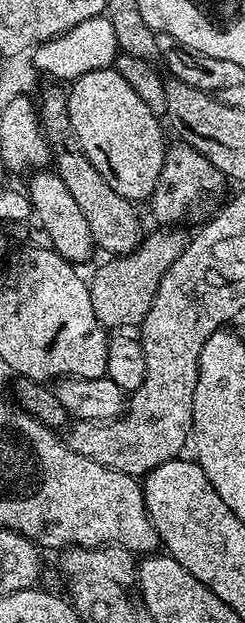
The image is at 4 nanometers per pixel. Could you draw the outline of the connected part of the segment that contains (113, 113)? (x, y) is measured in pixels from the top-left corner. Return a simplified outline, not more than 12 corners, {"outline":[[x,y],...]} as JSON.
{"outline":[[114,66],[70,84],[77,141],[121,197],[150,200],[168,144]]}

